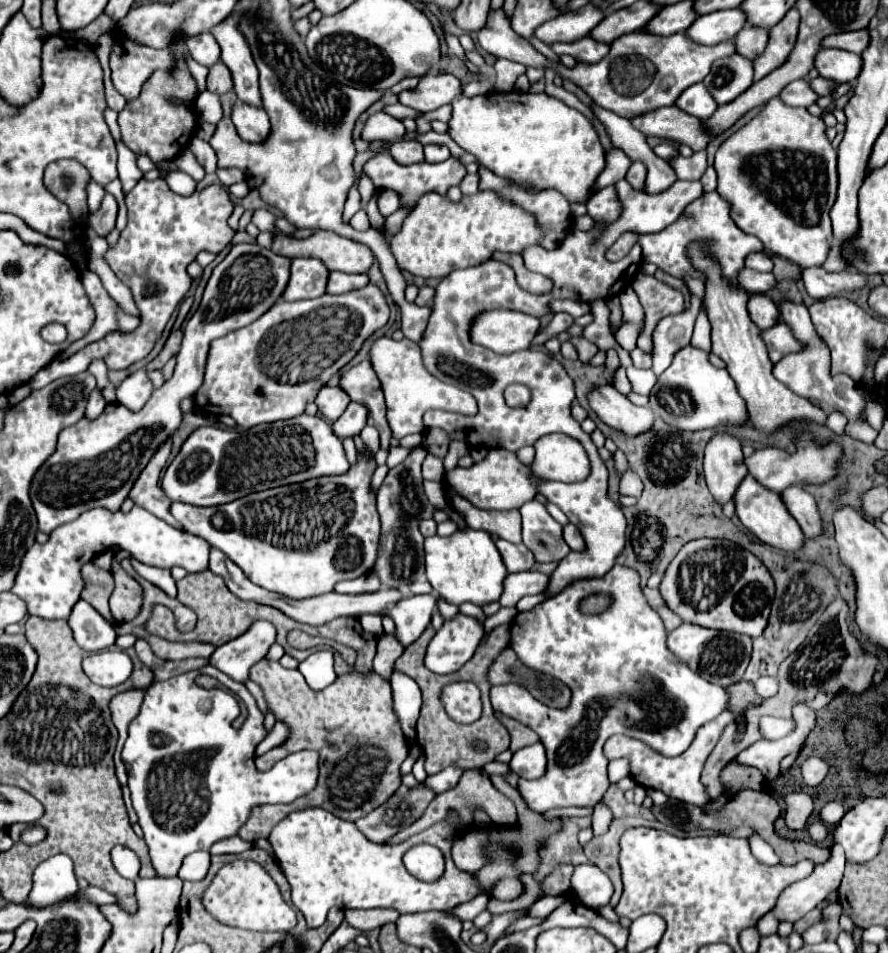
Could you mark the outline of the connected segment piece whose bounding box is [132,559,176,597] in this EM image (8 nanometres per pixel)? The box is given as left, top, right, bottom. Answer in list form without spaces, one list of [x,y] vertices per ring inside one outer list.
[[[132,559],[132,565],[134,565],[134,569],[136,569],[144,579],[148,579],[148,581],[154,583],[156,587],[160,587],[168,597],[176,597],[176,581],[174,581],[170,569],[148,567],[148,565],[142,565],[142,563],[136,561],[136,559]]]

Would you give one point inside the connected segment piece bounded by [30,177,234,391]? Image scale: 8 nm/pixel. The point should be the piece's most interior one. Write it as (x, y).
(151, 256)

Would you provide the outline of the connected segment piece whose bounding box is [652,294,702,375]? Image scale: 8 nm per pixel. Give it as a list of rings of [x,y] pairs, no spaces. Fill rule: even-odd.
[[[690,295],[693,298],[693,304],[688,311],[682,311],[680,315],[666,316],[661,319],[654,331],[654,355],[652,355],[652,371],[656,375],[662,375],[676,351],[680,351],[682,347],[686,347],[690,343],[692,337],[692,329],[694,329],[695,320],[701,310],[702,301],[696,295]]]

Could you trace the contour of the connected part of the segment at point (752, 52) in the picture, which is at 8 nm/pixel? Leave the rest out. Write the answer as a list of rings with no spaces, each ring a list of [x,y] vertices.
[[[746,25],[736,37],[736,51],[748,59],[756,59],[766,49],[768,35],[770,35],[770,29]]]

